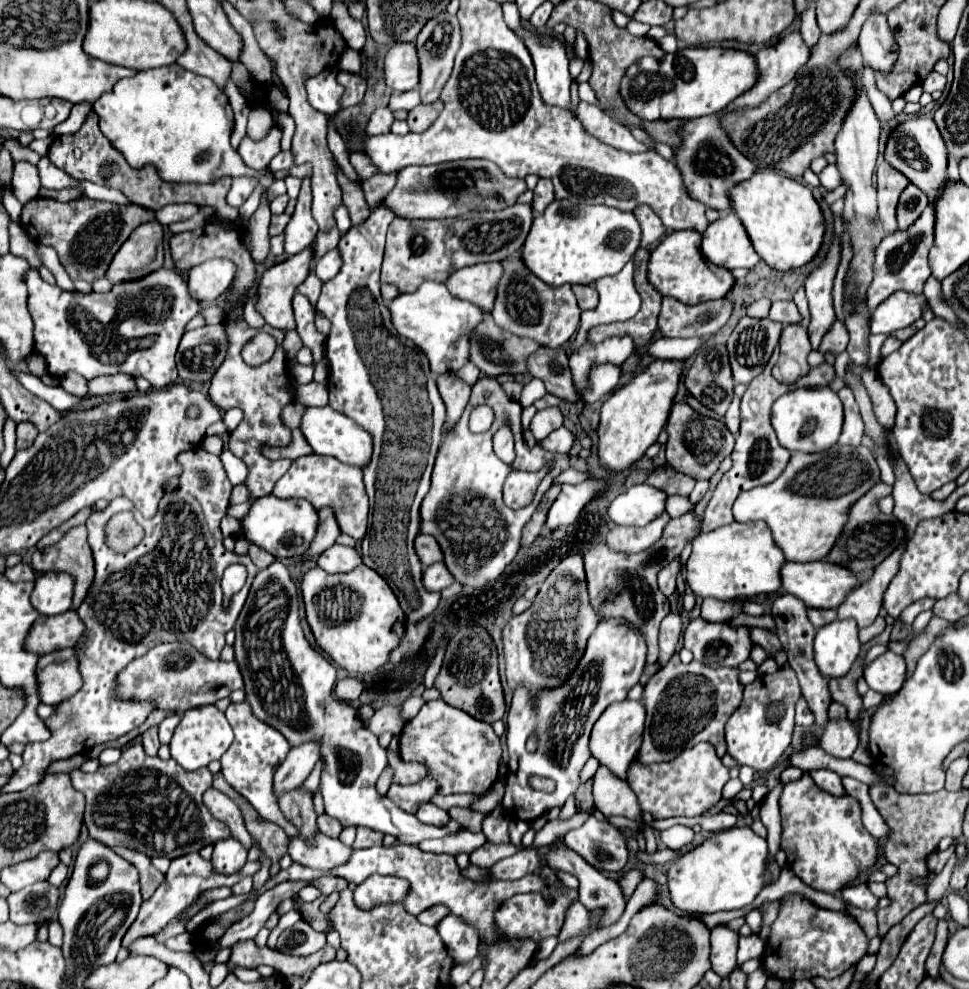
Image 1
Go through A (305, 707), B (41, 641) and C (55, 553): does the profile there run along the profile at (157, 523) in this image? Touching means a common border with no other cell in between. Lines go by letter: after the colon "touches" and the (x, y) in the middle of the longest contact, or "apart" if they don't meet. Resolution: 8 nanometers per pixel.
A: touches (246, 599)
B: touches (83, 627)
C: touches (94, 566)

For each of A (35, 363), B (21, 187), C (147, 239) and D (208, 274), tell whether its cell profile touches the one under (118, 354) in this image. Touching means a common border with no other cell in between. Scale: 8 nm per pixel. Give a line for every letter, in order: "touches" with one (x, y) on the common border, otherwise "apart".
A: touches (43, 358)
B: apart
C: touches (138, 279)
D: touches (188, 291)

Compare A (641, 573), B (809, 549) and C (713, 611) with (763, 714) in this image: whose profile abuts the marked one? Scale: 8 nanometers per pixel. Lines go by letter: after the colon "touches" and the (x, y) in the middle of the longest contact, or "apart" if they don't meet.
A: apart
B: apart
C: apart

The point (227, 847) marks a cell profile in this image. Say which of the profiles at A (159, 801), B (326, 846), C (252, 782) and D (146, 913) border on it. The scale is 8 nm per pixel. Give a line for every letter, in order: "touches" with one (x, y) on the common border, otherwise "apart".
A: touches (221, 839)
B: apart
C: apart
D: touches (226, 873)

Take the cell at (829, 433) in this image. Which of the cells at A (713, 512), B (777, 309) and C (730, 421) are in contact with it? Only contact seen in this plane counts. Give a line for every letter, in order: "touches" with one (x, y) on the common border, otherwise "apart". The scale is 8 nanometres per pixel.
A: touches (772, 406)
B: apart
C: apart

